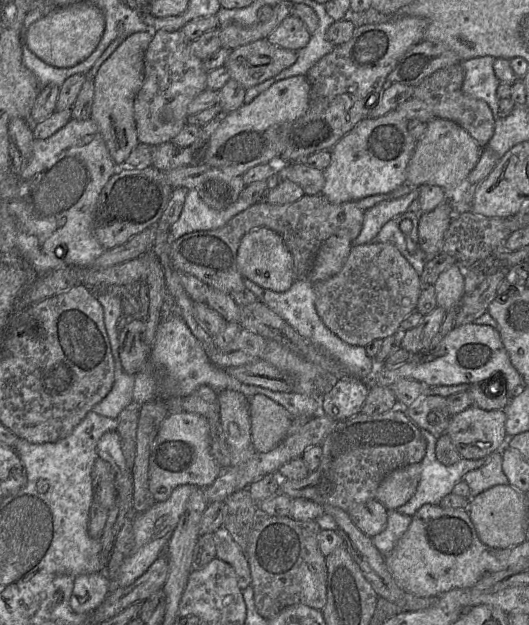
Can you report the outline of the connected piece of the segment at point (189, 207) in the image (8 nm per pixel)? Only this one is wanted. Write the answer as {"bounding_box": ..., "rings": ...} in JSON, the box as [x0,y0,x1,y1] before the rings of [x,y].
{"bounding_box":[171,190,253,241],"rings":[[[188,190],[180,217],[171,227],[171,241],[195,231],[219,229],[253,204],[252,200],[239,195],[227,208],[217,210],[205,204],[196,190]]]}

